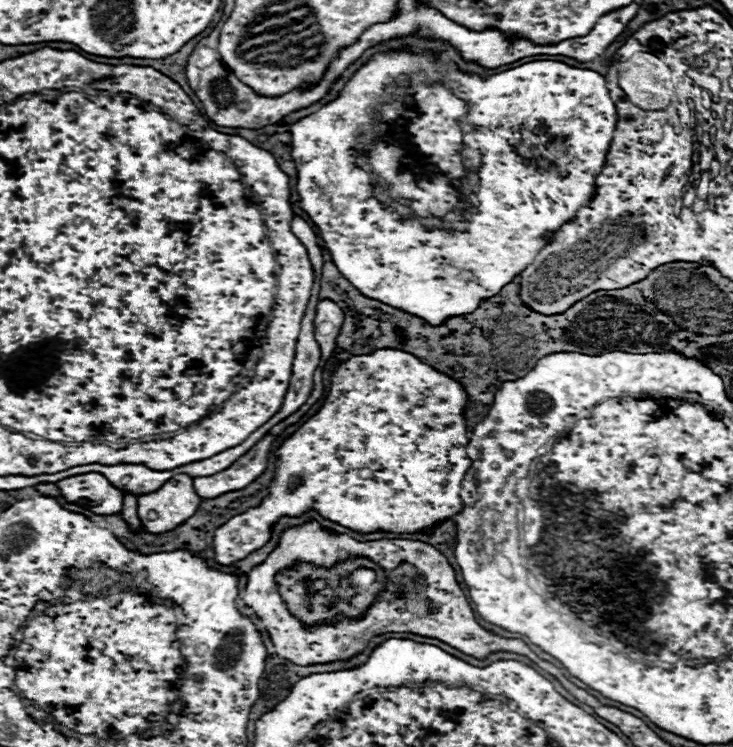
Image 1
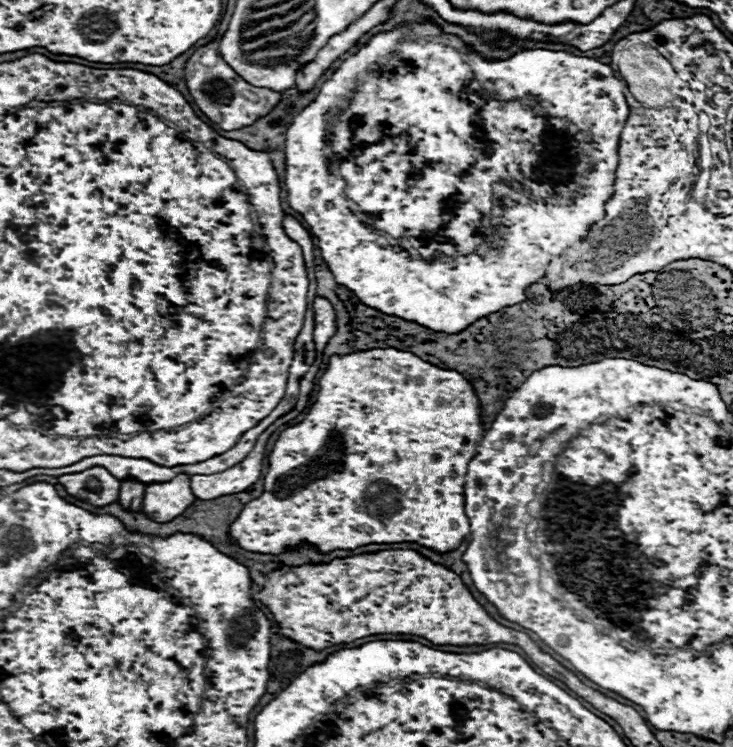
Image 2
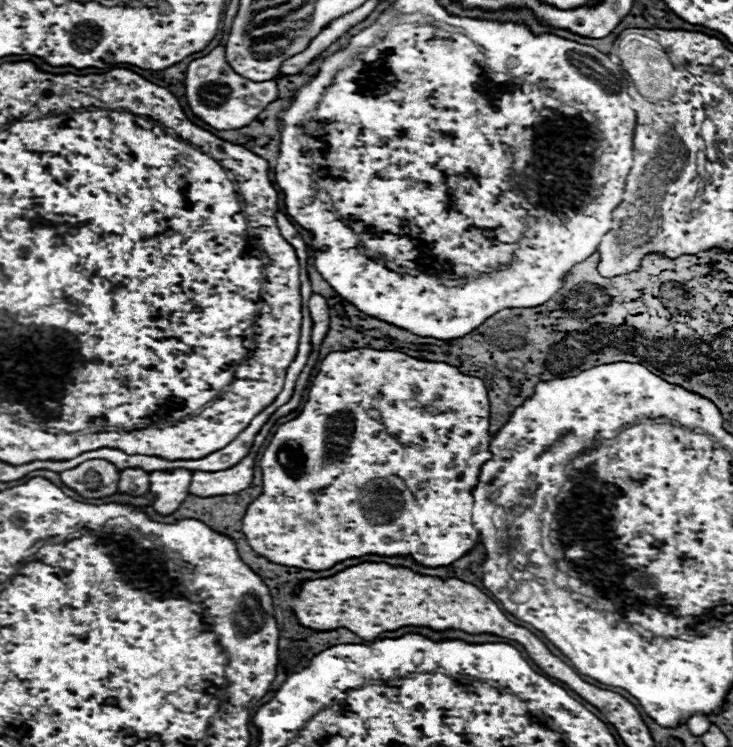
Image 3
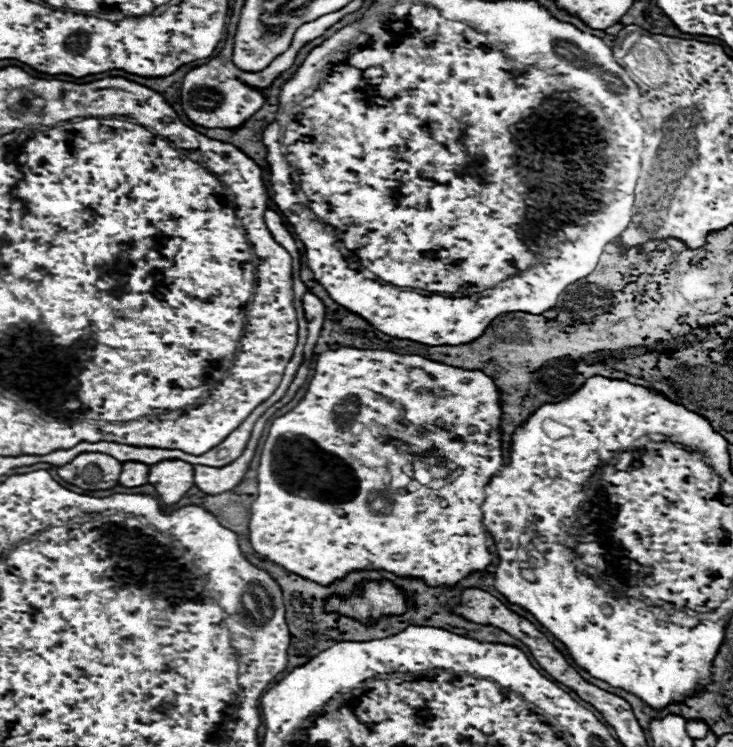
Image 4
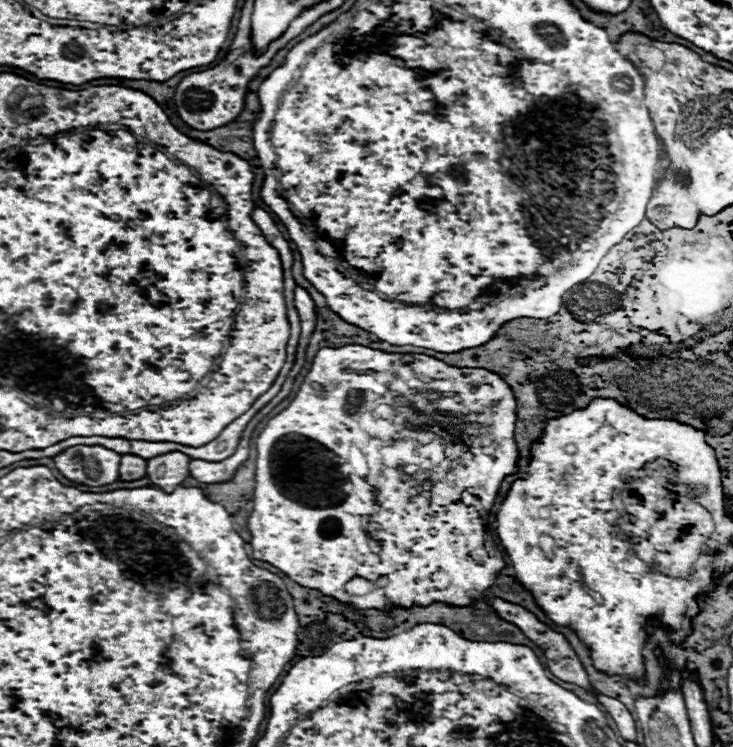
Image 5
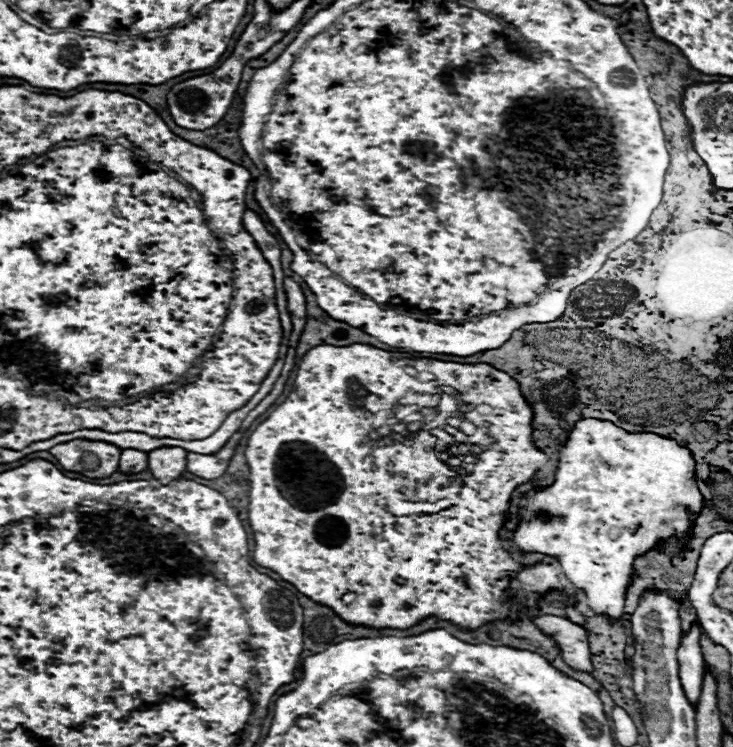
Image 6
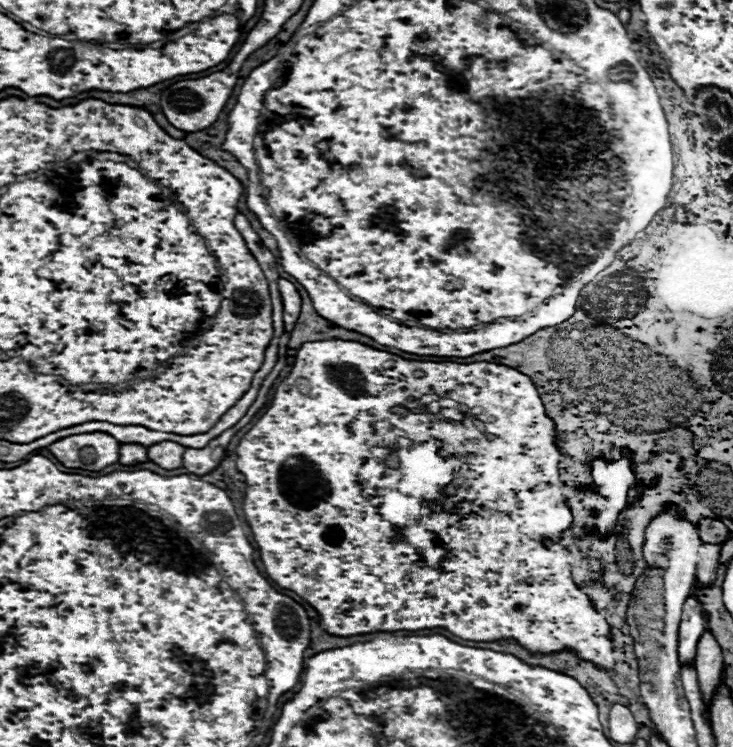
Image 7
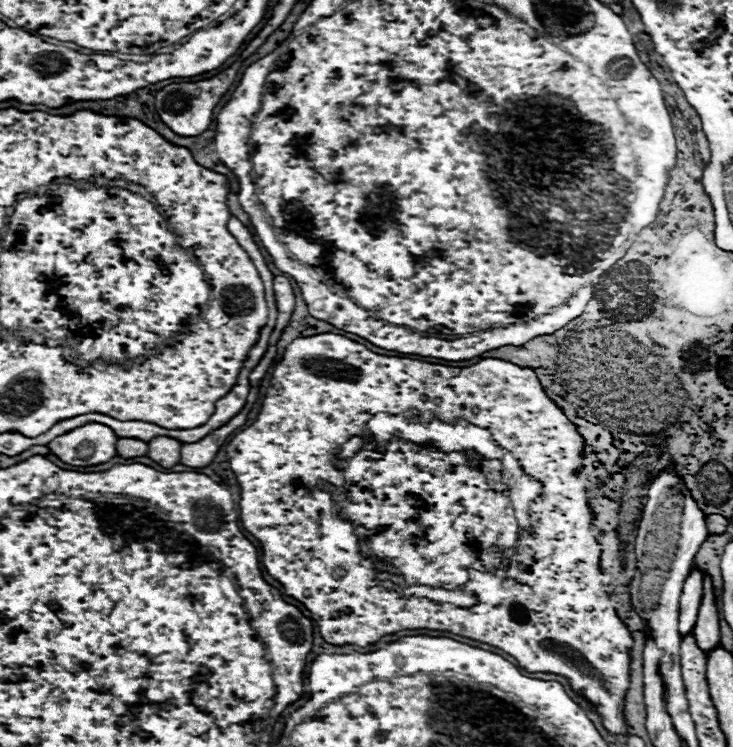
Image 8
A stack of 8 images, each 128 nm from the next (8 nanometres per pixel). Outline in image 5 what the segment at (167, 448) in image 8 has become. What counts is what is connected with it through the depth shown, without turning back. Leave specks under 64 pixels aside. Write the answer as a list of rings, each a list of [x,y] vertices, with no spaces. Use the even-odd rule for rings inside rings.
[[[170,452],[170,454],[148,460],[146,474],[148,474],[150,482],[156,484],[160,490],[174,492],[184,482],[184,478],[190,476],[188,464],[190,464],[188,456],[184,456],[180,452]]]

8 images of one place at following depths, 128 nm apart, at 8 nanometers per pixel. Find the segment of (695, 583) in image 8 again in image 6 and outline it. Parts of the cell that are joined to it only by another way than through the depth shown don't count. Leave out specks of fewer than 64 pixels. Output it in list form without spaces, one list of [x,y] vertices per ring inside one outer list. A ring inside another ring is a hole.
[[[694,628],[690,634],[682,636],[682,644],[678,648],[678,664],[680,664],[680,680],[686,692],[688,702],[696,708],[698,698],[702,694],[704,680],[704,658],[700,650],[700,628]]]

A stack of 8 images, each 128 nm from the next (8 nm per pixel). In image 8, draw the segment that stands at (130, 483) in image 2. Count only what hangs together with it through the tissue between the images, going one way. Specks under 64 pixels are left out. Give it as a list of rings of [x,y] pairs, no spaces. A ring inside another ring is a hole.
[[[120,438],[116,448],[118,448],[118,456],[122,456],[122,458],[138,458],[138,456],[146,456],[146,452],[148,452],[148,444],[142,440]]]

